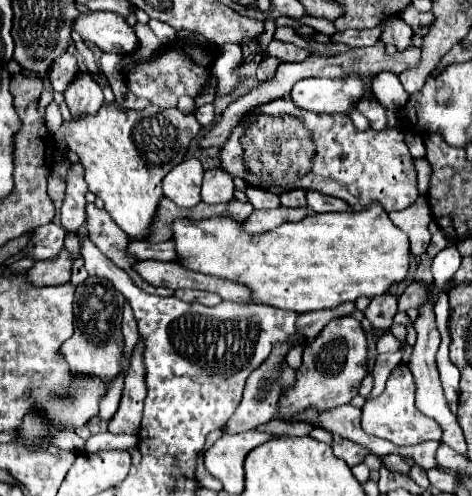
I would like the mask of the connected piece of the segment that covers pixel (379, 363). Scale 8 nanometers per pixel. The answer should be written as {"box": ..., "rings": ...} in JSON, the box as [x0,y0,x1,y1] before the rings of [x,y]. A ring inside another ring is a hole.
{"box":[367,343,406,400],"rings":[[[403,343],[402,348],[395,353],[383,353],[377,356],[372,371],[374,378],[373,389],[367,397],[367,400],[374,399],[383,393],[386,386],[386,381],[392,369],[394,369],[394,367],[396,367],[396,365],[398,365],[402,360],[405,345],[406,343]]]}

